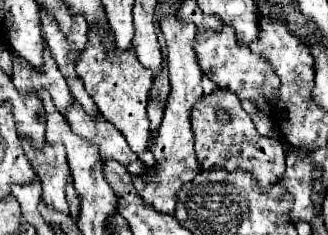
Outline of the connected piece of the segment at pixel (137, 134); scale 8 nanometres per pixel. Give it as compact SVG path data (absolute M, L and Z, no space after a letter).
M89 29L89 43L83 55L79 55L77 59L77 75L85 83L85 89L97 103L101 115L125 135L129 147L137 153L137 157L141 157L147 151L149 141L149 119L145 109L153 79L151 75L147 75L147 69L135 59L133 47L127 53L115 51L115 55L107 55L107 51L103 51L103 45L99 43L99 35Z

